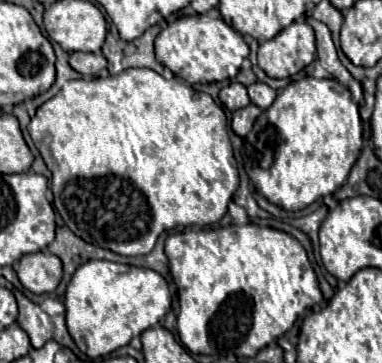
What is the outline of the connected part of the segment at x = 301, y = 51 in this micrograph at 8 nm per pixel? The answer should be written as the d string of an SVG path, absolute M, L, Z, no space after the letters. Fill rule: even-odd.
M293 22L259 46L259 68L271 78L289 78L315 60L315 34L307 22Z

